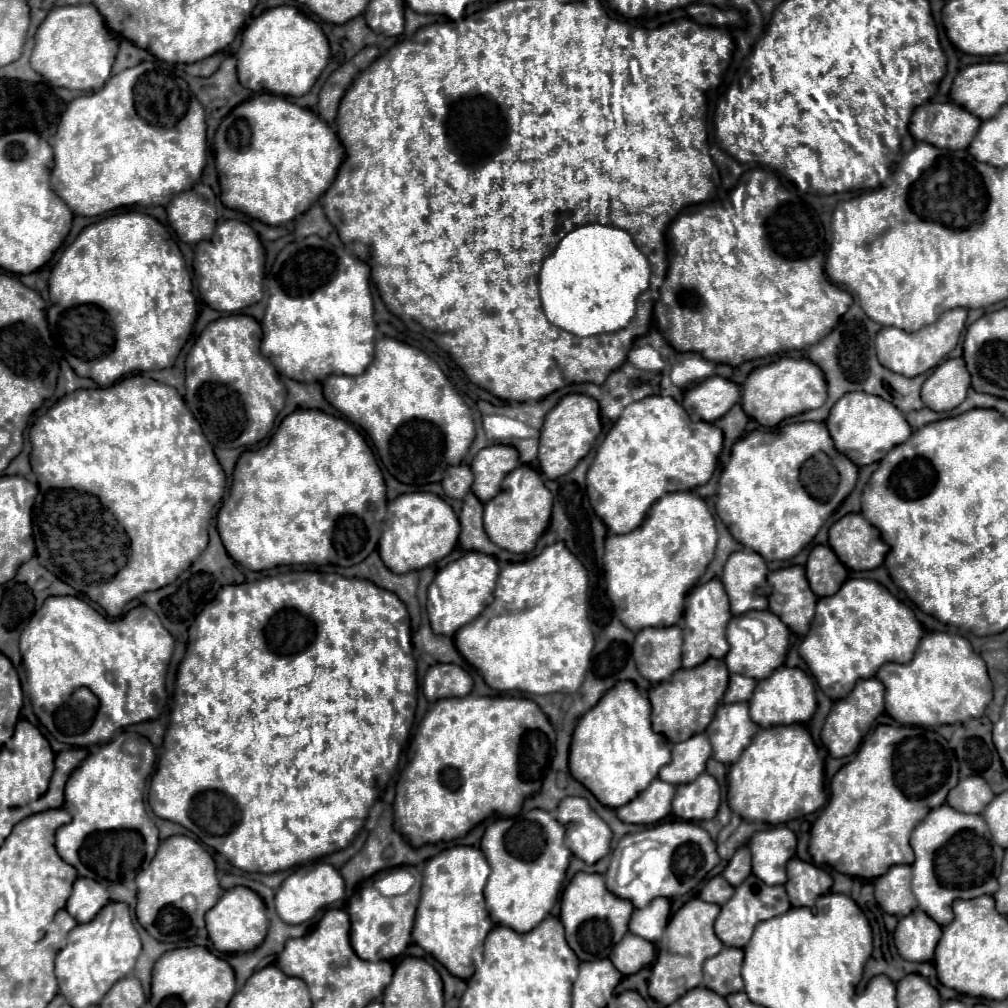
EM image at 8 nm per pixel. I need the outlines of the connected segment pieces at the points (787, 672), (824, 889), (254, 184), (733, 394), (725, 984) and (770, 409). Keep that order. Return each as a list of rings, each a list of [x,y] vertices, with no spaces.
[[[780,666],[778,670],[774,670],[770,678],[766,678],[766,682],[758,682],[754,698],[750,700],[750,718],[762,728],[778,724],[808,724],[814,712],[816,712],[816,696],[812,678],[800,668],[790,666]]]
[[[792,858],[788,862],[786,892],[792,906],[814,906],[816,898],[830,892],[832,878],[820,866]]]
[[[267,92],[236,106],[222,120],[213,153],[222,204],[268,226],[286,224],[306,212],[328,190],[346,158],[342,142],[326,122],[284,96]]]
[[[710,376],[684,394],[682,406],[690,418],[714,422],[722,418],[738,400],[740,392],[734,382],[720,376]]]
[[[724,948],[714,958],[704,962],[704,986],[714,990],[720,996],[728,996],[742,990],[742,958],[744,952],[740,948]]]
[[[780,358],[768,366],[760,366],[742,384],[742,408],[760,426],[776,426],[786,418],[798,416],[806,410],[820,408],[826,400],[826,382],[822,370],[806,358]]]

